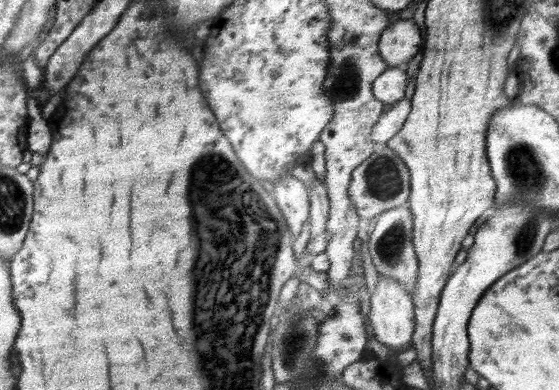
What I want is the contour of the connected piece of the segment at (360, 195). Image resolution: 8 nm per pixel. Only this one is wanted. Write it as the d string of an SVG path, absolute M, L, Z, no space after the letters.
M387 145L377 146L354 171L350 189L350 200L356 206L356 212L365 226L372 224L380 213L406 203L410 193L410 176L406 164Z

